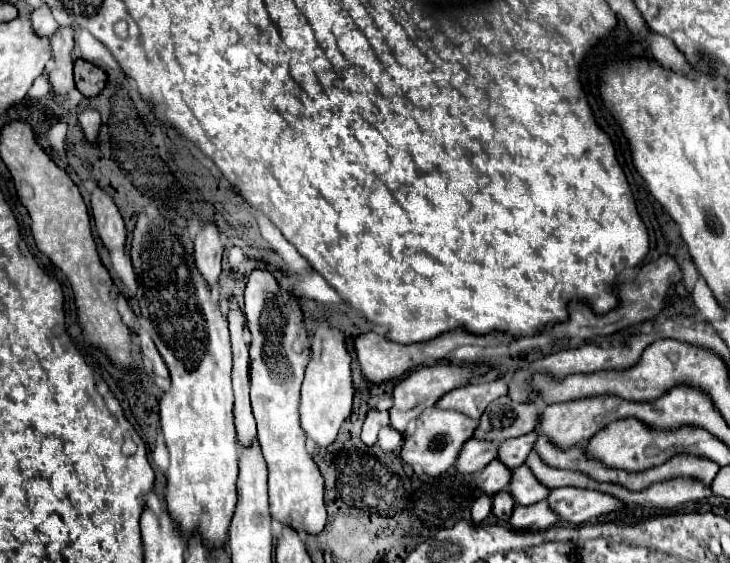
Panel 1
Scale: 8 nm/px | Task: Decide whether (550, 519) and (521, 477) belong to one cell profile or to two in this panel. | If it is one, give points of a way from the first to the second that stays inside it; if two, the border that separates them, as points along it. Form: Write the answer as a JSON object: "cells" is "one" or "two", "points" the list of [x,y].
{"cells":"two","points":[[517,503],[521,504],[522,506],[527,506],[536,504],[536,502],[541,502],[542,500],[547,500]]}

